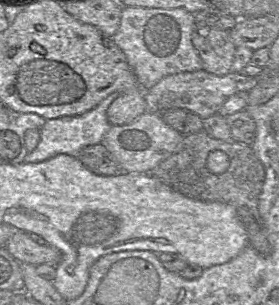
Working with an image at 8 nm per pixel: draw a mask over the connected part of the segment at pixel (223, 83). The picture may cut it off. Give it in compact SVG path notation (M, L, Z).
M204 69L167 75L145 91L147 111L163 112L168 109L181 108L195 113L202 119L206 119L217 114L231 95L248 93L257 83L258 77L245 77L233 72L229 72L224 76L217 76Z

